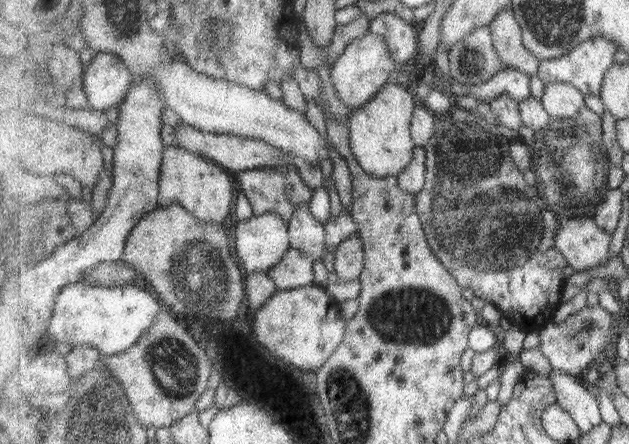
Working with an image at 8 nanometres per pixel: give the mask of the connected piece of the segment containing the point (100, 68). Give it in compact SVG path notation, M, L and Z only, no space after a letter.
M94 53L82 83L88 99L87 108L106 111L125 101L133 84L133 72L117 54Z

